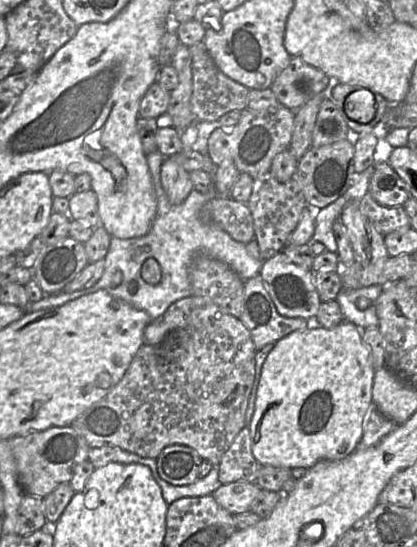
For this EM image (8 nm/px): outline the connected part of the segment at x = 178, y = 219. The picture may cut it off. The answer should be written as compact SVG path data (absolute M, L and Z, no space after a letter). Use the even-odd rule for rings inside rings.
M154 151L146 155L157 197L157 214L151 230L145 236L139 238L120 239L112 237L109 250L104 258L105 270L96 284L90 288L71 293L59 292L52 295L45 295L39 302L29 304L27 312L56 308L83 295L104 289L111 296L127 302L136 309L147 312L152 320L158 319L163 316L165 311L173 303L192 295L188 269L192 259L197 254L204 254L226 263L243 281L260 275L264 261L252 257L246 249L246 244L235 241L218 225L201 220L202 207L209 200L218 196L215 185L207 193L200 193L193 188L183 203L179 205L170 203L161 183L161 166L165 158L159 151ZM149 258L157 260L161 268L161 281L157 285L148 284L141 276L142 265ZM117 271L122 272L123 278L118 286L114 286L112 277ZM133 280L139 285L138 291L134 294L128 290L128 285Z

